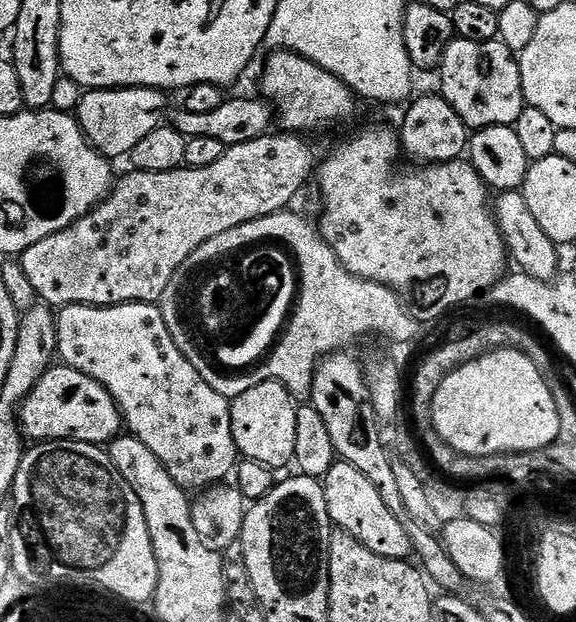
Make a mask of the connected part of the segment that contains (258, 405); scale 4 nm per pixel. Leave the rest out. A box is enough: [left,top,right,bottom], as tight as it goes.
[229,381,298,469]

